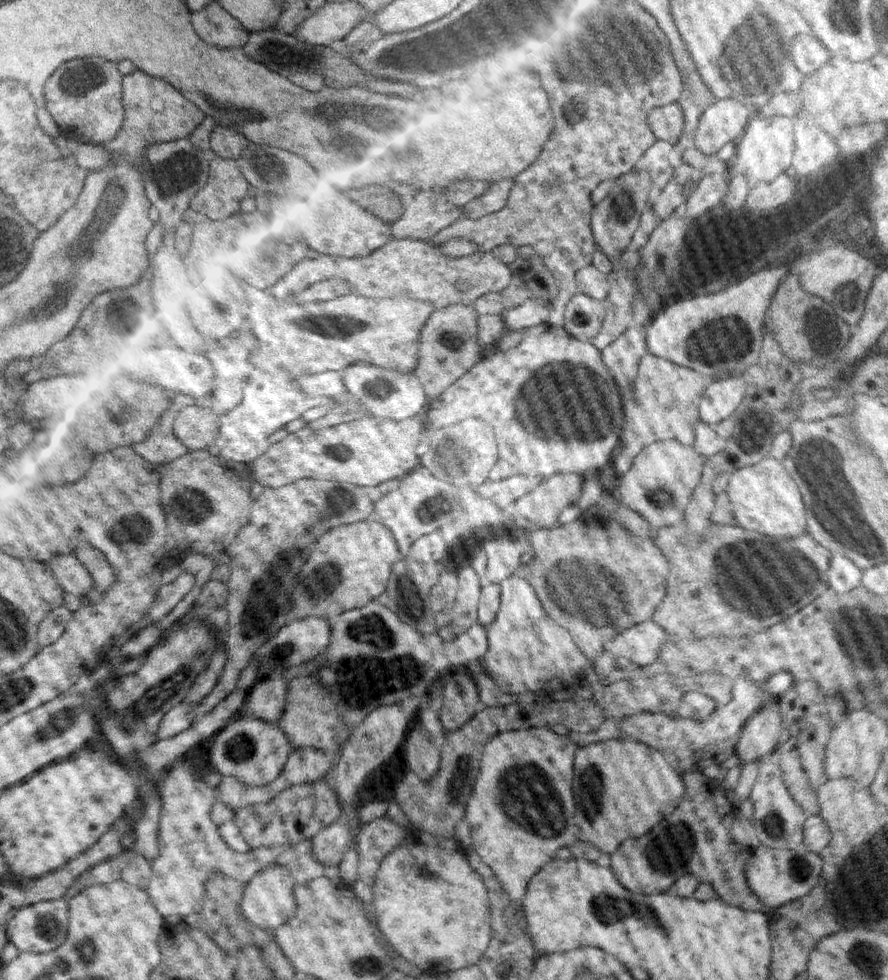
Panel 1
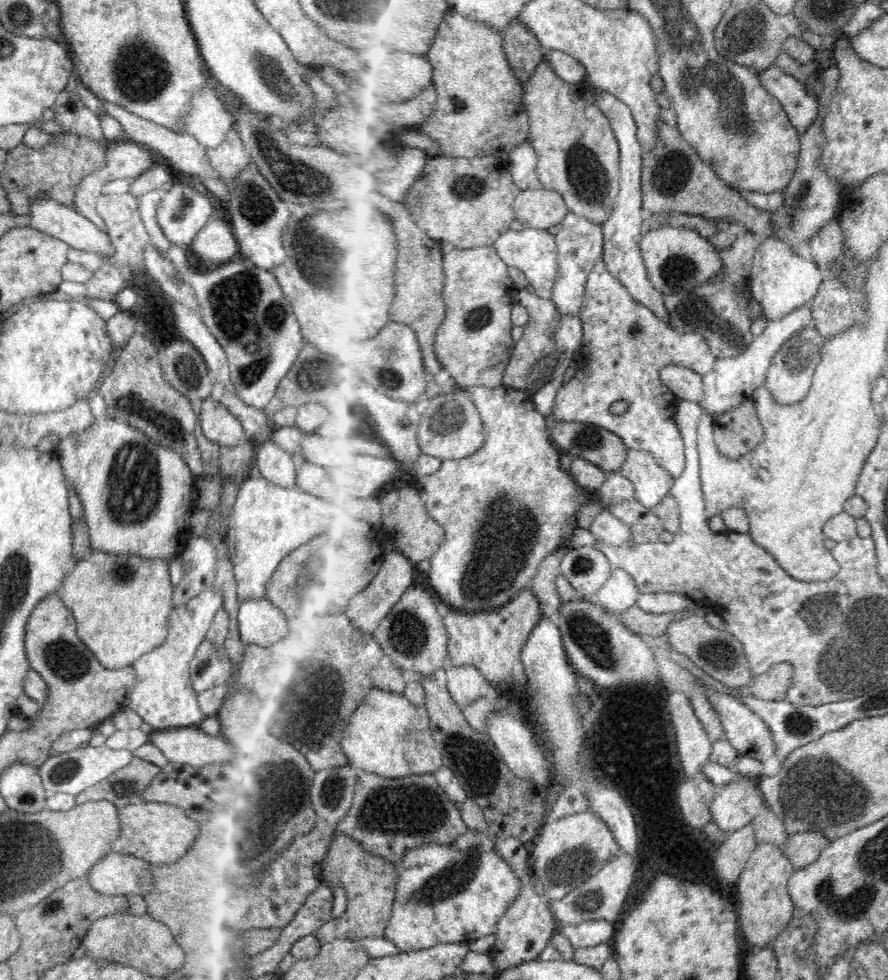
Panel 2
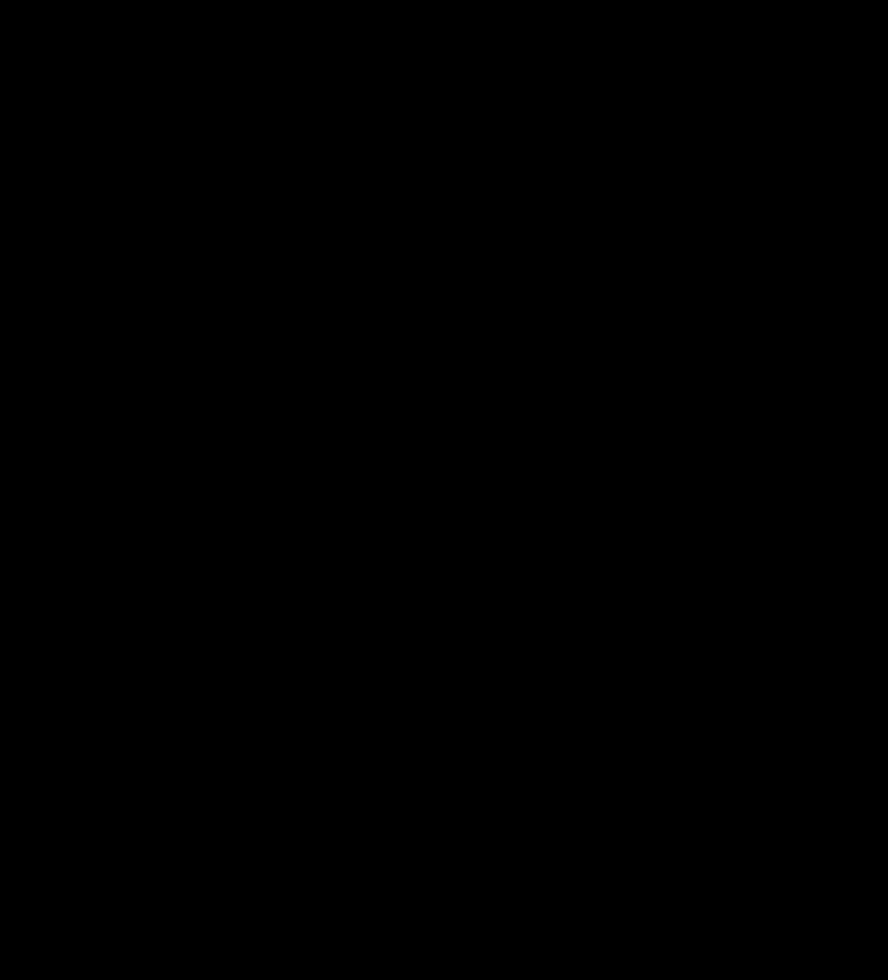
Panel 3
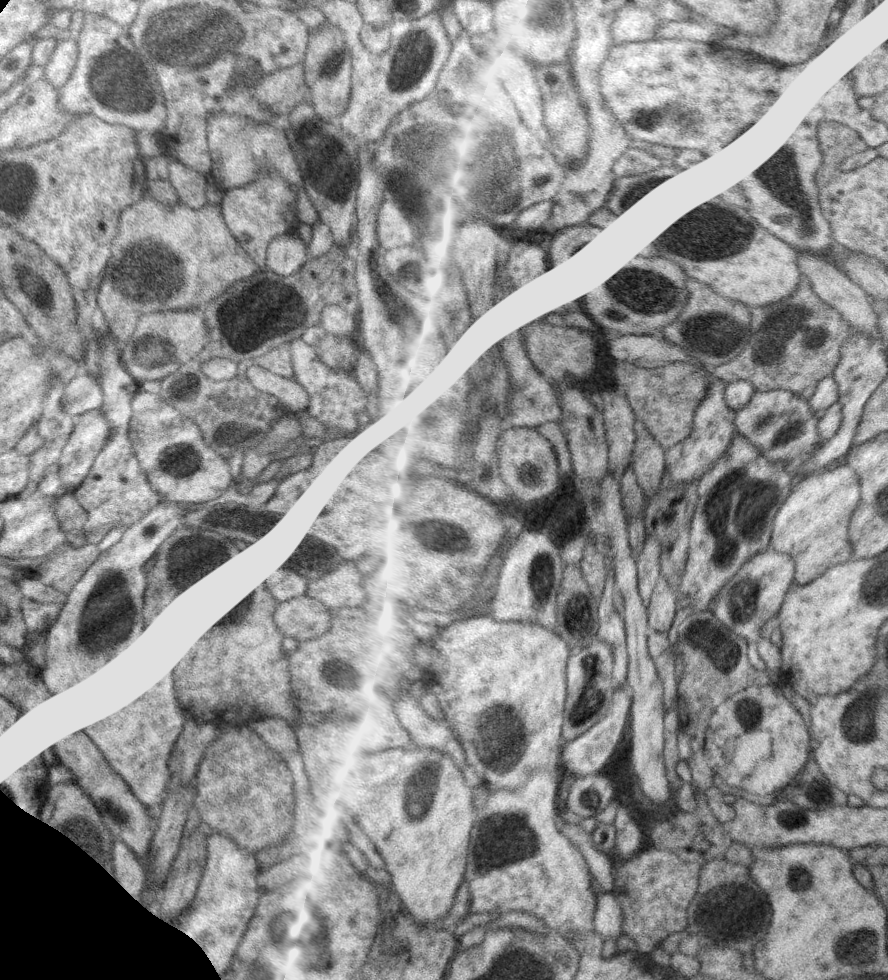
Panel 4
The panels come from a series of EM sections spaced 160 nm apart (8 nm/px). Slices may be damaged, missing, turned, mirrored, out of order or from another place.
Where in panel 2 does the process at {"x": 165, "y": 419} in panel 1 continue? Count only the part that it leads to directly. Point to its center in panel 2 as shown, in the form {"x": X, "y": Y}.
{"x": 521, "y": 164}

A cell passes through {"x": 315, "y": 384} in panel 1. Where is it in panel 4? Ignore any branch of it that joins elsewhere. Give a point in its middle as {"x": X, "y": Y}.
{"x": 286, "y": 584}

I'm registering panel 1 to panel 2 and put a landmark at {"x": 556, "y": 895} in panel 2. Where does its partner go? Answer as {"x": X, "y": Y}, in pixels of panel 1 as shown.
{"x": 851, "y": 333}

